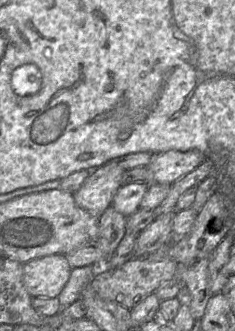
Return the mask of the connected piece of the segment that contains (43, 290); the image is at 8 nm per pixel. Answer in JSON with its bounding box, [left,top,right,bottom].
[23,254,72,298]

